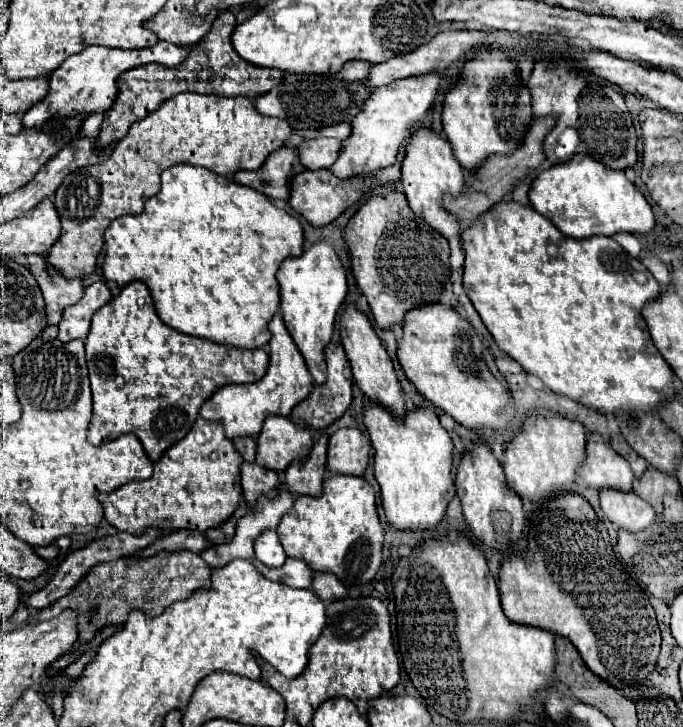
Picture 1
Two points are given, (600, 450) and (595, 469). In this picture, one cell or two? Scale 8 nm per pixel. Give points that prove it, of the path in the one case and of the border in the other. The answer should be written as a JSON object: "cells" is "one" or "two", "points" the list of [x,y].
{"cells":"one","points":[[598,460]]}

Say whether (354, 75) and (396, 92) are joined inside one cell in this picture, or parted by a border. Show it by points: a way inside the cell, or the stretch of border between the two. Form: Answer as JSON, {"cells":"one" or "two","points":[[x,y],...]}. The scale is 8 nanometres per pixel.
{"cells":"two","points":[[351,122],[360,113],[362,104],[364,104],[364,102],[368,100],[370,94],[372,94],[373,89]]}

